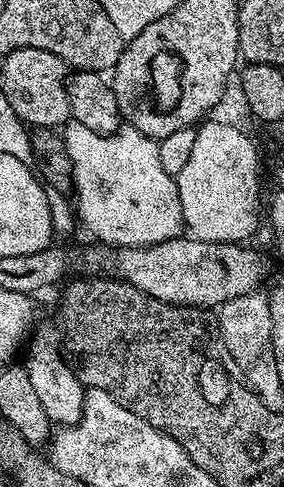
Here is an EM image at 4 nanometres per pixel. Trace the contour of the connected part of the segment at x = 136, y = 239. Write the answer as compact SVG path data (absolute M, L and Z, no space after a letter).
M71 120L65 126L64 136L66 150L72 159L72 175L74 176L73 196L78 196L76 217L86 224L90 233L95 233L99 242L111 247L124 245L155 245L173 237L183 236L182 208L176 177L164 171L160 163L159 142L153 137L144 135L133 127L119 127L115 133L100 135L96 131L88 131L79 121Z

